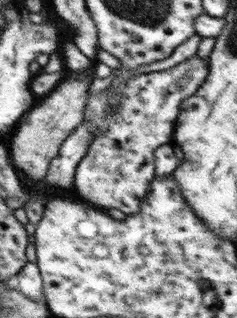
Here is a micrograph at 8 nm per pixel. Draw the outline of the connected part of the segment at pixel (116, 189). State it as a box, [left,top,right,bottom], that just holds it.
[74,55,209,216]

